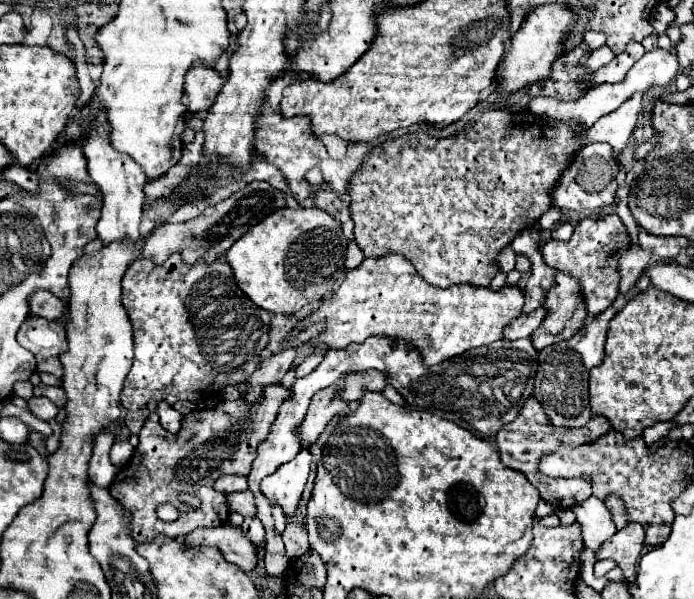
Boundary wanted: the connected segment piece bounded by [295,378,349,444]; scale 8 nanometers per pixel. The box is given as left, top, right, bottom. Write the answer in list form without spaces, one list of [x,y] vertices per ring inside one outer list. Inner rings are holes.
[[[339,378],[335,386],[319,390],[311,398],[305,420],[295,428],[295,434],[299,436],[301,442],[313,444],[319,438],[319,434],[325,430],[325,426],[333,420],[335,414],[343,414],[349,410],[349,404],[343,404],[343,400],[335,396],[335,388],[339,388],[339,384],[343,384],[343,378]]]

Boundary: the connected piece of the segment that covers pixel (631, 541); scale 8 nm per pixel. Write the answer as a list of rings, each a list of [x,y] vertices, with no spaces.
[[[629,522],[625,528],[617,530],[609,540],[605,540],[597,552],[597,558],[611,558],[623,570],[627,580],[635,578],[639,556],[645,544],[645,530],[637,522]]]

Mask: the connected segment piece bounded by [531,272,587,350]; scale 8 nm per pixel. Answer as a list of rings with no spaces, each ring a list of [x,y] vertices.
[[[557,272],[555,288],[547,292],[543,308],[547,310],[547,316],[531,334],[535,350],[551,346],[559,340],[569,340],[587,318],[587,310],[583,308],[583,302],[579,302],[579,284],[563,272]]]

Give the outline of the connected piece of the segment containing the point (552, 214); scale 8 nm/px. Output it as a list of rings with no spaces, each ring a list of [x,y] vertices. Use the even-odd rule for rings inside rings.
[[[551,208],[549,212],[545,212],[545,216],[539,220],[539,226],[545,230],[545,228],[549,228],[549,230],[553,230],[553,228],[557,228],[559,224],[561,224],[561,210],[559,208]]]

